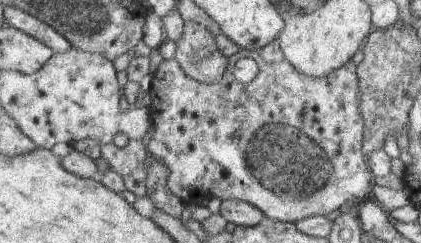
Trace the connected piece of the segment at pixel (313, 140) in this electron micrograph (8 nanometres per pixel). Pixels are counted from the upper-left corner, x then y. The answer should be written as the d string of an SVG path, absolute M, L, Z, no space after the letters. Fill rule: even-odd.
M276 39L266 48L260 50L240 50L229 58L229 67L225 78L215 83L205 83L188 77L182 66L176 58L171 60L163 60L156 73L149 80L147 89L152 95L152 106L148 109L153 124L152 131L148 137L147 151L156 158L158 162L162 162L164 167L168 169L167 187L169 190L184 204L198 204L201 199L219 198L222 201L228 199L239 199L256 208L260 208L264 212L265 217L271 220L282 222L296 223L298 220L314 217L316 215L327 215L336 212L338 209L347 209L347 206L353 202L362 202L373 196L374 180L376 176L370 168L369 156L364 152L364 128L367 126L366 118L360 104L360 96L363 95L362 78L359 77L358 71L351 67L342 68L340 72L336 72L330 78L316 78L314 76L306 76L306 74L296 70L290 62L288 62L280 41ZM249 58L256 62L258 73L251 82L239 82L234 78L234 66L238 64L238 60Z

